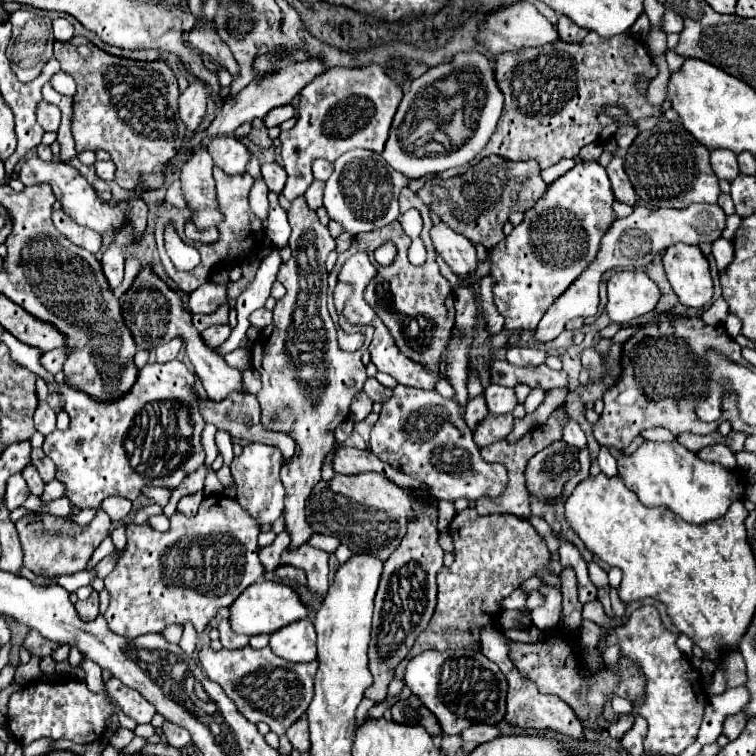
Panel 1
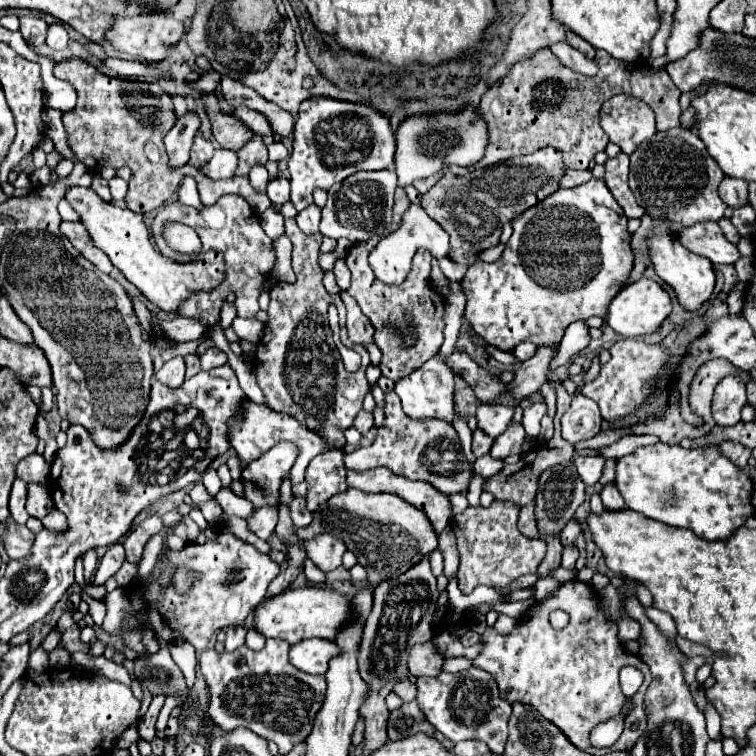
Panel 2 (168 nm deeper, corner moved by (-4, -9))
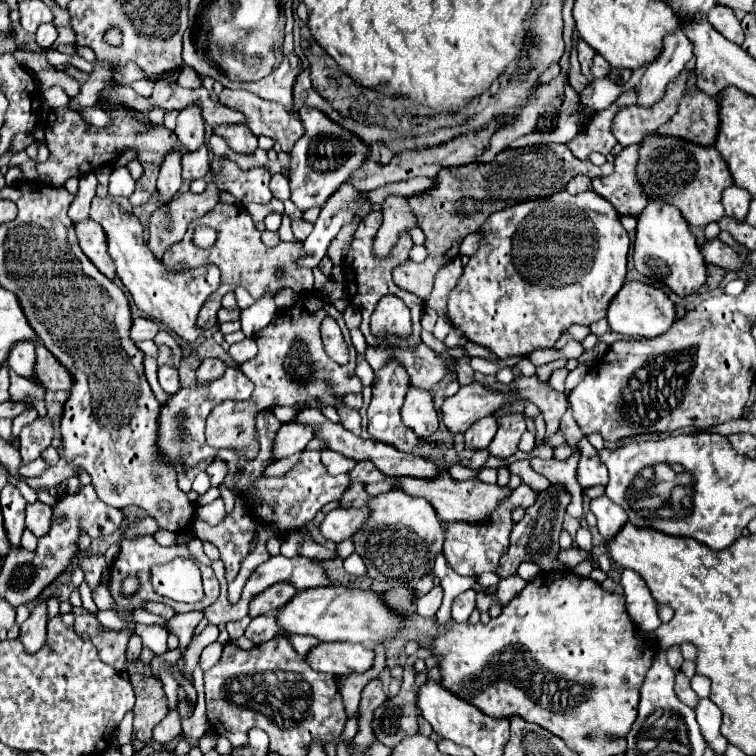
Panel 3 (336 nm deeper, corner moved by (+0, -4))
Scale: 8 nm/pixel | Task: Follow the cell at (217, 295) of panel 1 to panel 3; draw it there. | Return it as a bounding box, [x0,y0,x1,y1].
[130,318,160,342]

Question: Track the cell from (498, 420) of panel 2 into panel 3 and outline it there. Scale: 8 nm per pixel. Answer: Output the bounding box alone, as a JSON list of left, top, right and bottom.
[464,416,498,448]

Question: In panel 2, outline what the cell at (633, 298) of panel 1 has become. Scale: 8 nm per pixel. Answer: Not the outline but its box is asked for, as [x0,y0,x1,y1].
[608,279,672,337]

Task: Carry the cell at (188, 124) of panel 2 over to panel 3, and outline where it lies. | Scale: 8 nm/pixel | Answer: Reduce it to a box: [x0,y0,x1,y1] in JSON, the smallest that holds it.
[158,148,182,202]

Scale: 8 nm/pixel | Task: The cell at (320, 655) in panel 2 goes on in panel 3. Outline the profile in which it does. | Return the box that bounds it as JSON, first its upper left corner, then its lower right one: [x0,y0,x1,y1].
[306,642,374,676]

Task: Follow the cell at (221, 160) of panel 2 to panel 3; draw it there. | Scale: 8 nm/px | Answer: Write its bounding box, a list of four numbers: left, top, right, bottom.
[182,146,210,180]

